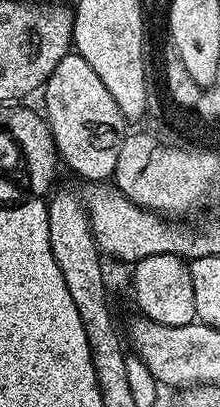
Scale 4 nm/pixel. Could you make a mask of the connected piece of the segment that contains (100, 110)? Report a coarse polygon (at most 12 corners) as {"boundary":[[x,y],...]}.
{"boundary":[[75,51],[45,81],[58,158],[88,183],[119,163],[127,118]]}

